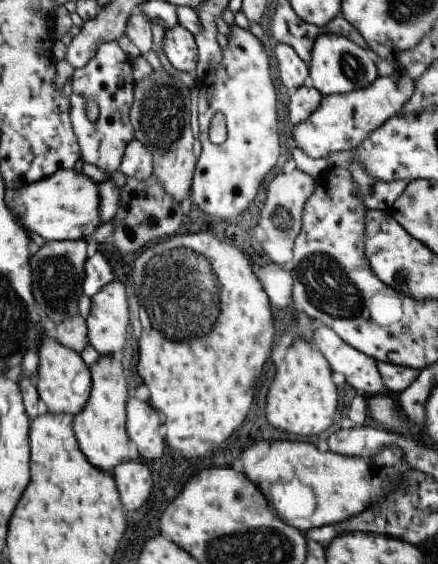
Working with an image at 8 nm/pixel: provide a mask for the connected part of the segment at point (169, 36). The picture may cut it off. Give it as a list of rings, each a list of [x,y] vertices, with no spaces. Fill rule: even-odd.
[[[181,24],[164,30],[162,50],[173,69],[193,74],[197,62],[197,46],[194,35]]]

